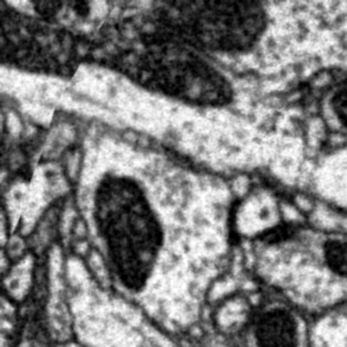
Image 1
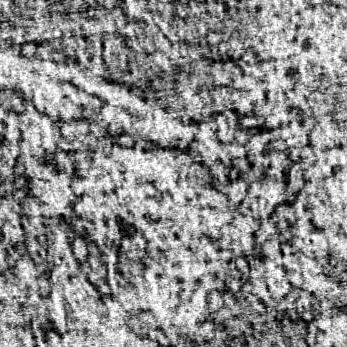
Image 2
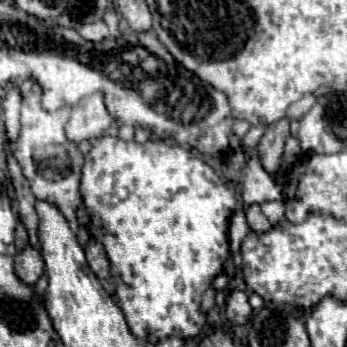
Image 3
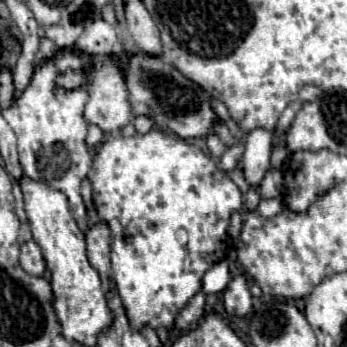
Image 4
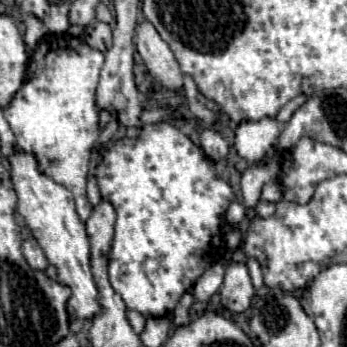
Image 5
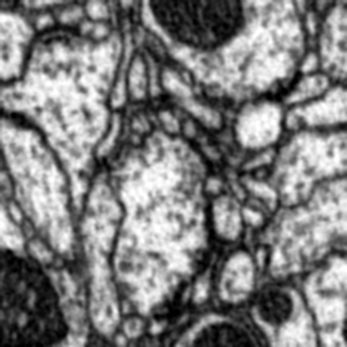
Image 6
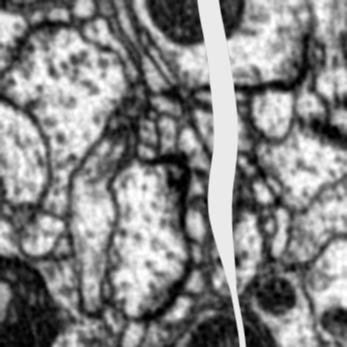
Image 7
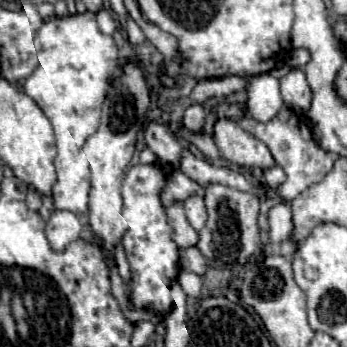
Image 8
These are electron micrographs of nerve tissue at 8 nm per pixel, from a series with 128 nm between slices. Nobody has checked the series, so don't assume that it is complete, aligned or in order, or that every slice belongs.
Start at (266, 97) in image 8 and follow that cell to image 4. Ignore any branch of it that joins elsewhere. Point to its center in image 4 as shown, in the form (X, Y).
(256, 162)

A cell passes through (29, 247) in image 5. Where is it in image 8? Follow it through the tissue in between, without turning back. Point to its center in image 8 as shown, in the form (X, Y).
(63, 228)

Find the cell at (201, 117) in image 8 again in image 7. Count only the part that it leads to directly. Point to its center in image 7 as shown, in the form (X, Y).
(190, 149)

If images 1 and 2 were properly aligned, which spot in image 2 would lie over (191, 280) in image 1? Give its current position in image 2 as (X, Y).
(186, 289)

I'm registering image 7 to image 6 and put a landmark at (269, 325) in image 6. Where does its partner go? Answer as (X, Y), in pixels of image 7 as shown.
(271, 325)

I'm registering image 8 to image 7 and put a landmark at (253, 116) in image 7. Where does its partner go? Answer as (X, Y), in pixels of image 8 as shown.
(238, 109)

